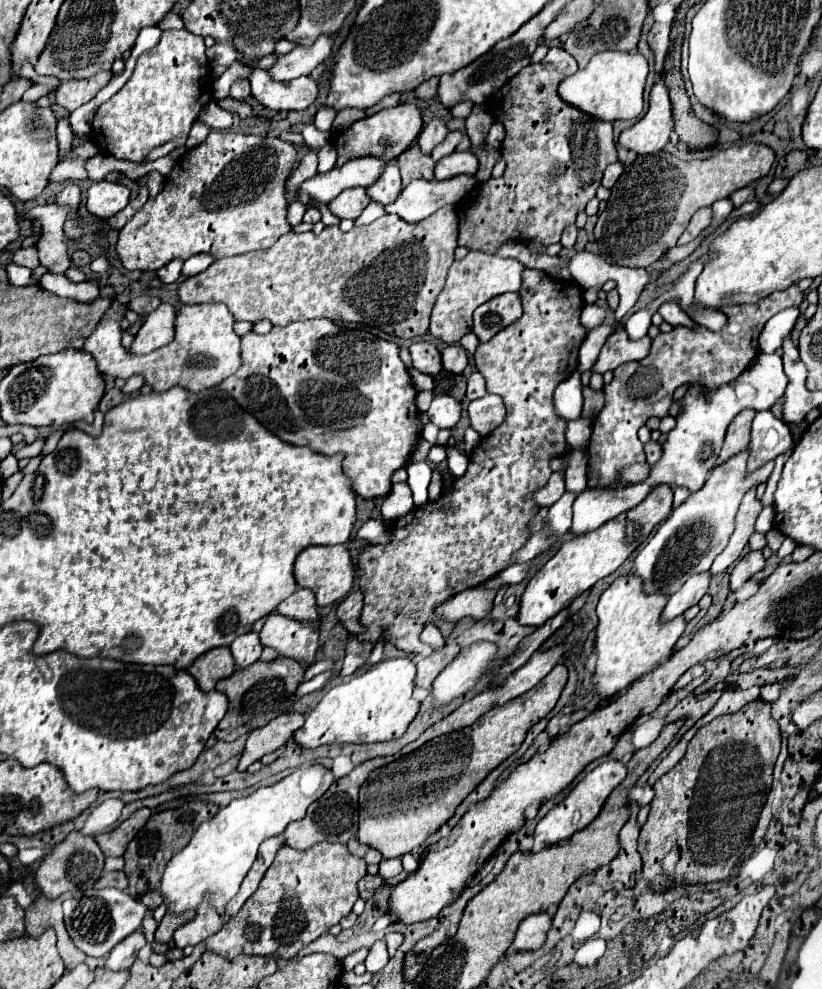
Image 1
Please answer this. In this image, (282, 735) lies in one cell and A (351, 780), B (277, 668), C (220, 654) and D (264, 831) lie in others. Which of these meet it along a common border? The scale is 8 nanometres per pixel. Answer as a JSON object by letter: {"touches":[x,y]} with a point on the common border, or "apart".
{"A":"apart","B":{"touches":[269,721]},"C":"apart","D":"apart"}

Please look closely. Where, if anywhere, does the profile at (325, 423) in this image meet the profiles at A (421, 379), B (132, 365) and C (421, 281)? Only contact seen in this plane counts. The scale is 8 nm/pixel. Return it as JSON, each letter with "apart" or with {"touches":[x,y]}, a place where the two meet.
{"A":{"touches":[412,380]},"B":{"touches":[239,365]},"C":{"touches":[304,320]}}

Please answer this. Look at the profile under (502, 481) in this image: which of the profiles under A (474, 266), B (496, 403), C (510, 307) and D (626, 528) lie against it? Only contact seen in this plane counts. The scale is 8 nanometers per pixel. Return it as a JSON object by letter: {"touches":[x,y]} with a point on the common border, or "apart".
{"A":{"touches":[522,279]},"B":{"touches":[505,413]},"C":{"touches":[508,324]},"D":"apart"}

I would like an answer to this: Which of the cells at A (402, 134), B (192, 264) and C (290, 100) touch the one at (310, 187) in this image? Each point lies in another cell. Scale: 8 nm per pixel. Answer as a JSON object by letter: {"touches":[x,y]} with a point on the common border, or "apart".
{"A":{"touches":[362,156]},"B":"apart","C":"apart"}

